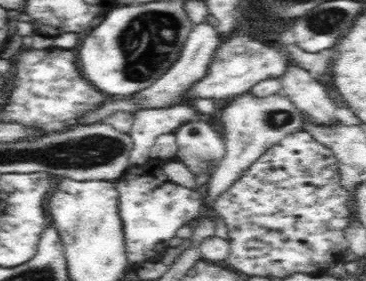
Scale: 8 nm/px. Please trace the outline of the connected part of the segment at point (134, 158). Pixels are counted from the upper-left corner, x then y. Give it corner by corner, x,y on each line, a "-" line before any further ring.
189,102
173,104
168,108
143,109
133,115
130,138
132,145
129,156
131,165
142,164
151,158
151,147
165,134
174,134
182,123
191,123
200,113

